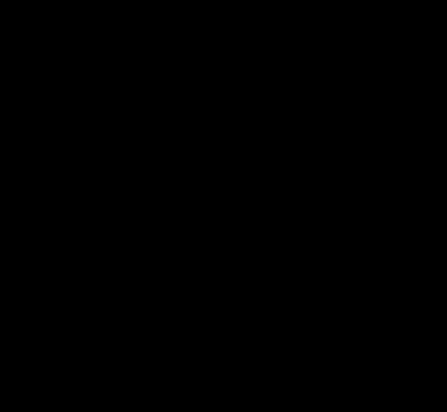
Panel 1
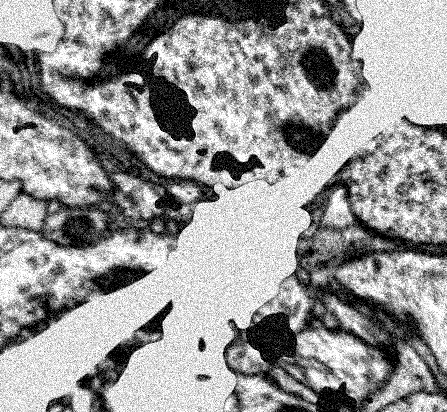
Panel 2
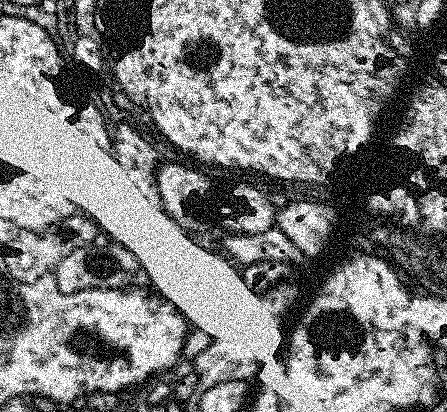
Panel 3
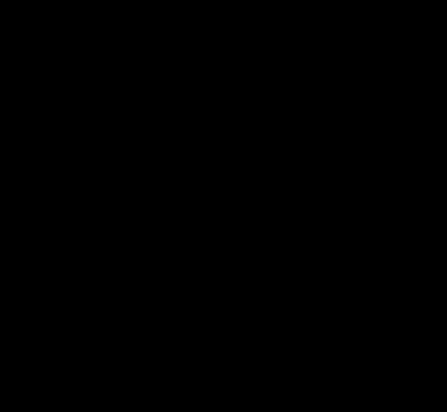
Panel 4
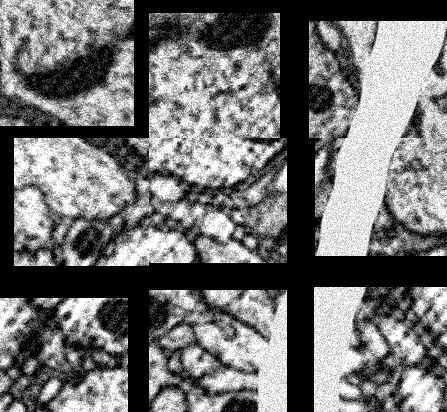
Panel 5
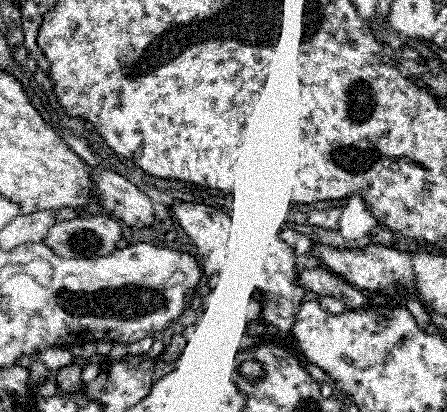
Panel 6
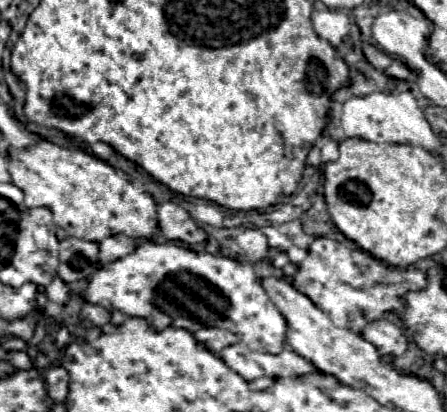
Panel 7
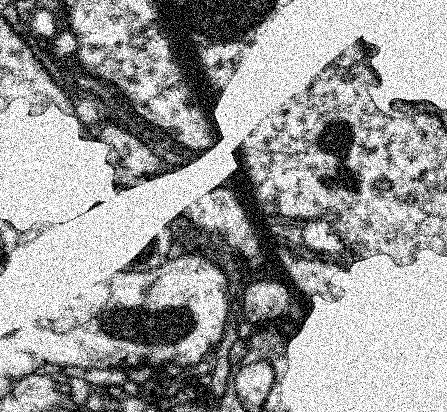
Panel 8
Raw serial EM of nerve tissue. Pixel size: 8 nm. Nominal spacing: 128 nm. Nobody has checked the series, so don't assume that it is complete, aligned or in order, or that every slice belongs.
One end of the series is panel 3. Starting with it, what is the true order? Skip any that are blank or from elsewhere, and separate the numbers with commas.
3, 8, 6, 2, 5, 7

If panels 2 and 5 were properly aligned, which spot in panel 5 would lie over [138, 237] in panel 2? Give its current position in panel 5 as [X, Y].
[143, 236]

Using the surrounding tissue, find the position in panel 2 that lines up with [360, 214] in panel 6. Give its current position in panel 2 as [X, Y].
[342, 216]

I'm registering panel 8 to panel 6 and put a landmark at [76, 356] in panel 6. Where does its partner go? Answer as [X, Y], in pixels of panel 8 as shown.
[121, 373]

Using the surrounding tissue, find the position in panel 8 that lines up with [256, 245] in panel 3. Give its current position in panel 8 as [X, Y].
[245, 258]

